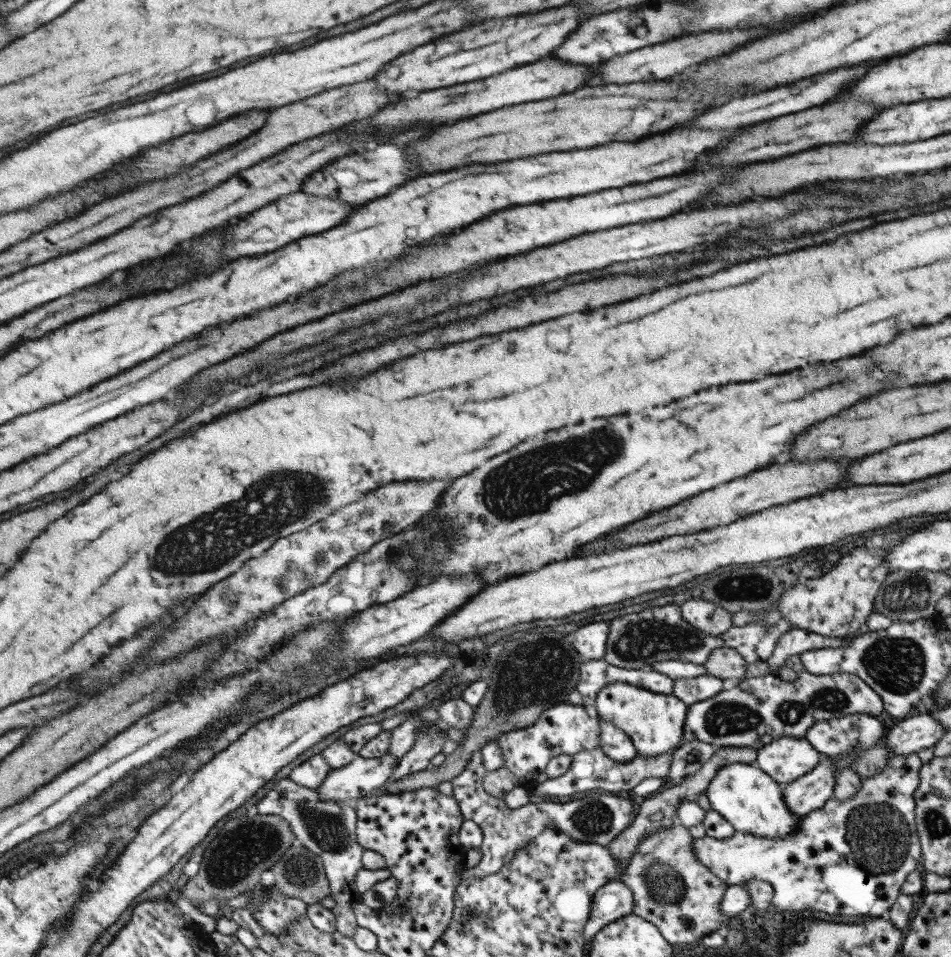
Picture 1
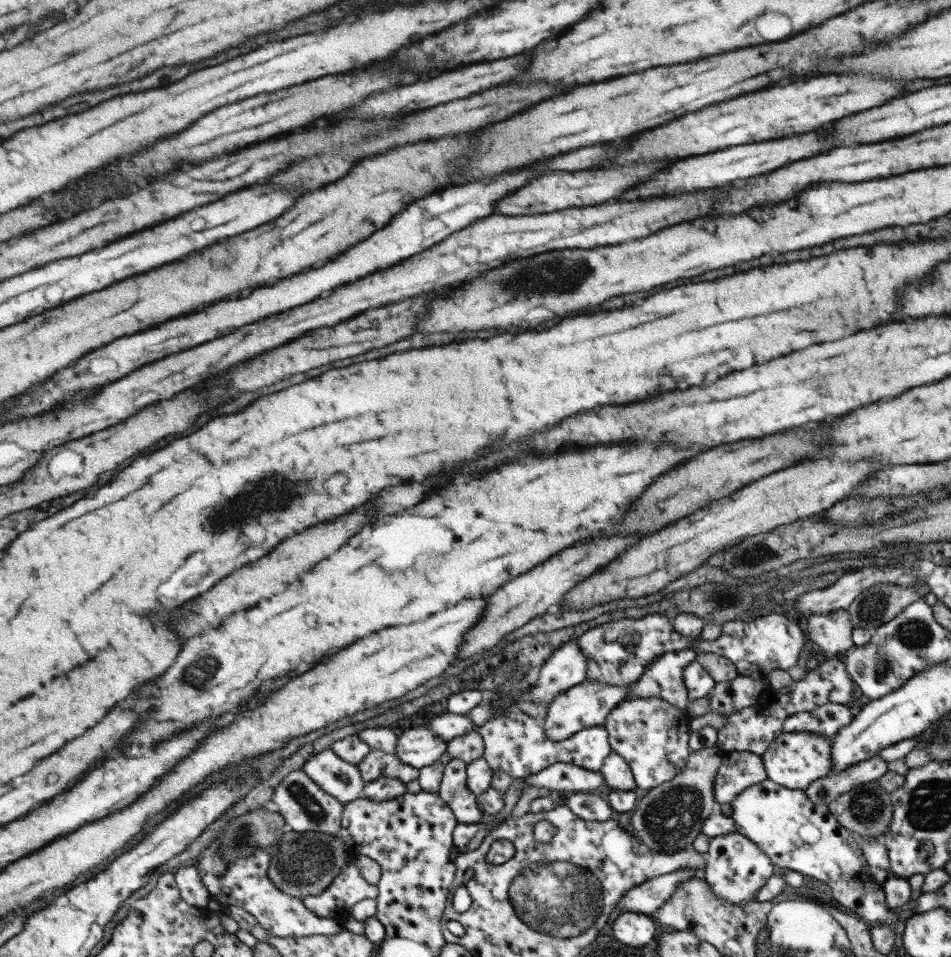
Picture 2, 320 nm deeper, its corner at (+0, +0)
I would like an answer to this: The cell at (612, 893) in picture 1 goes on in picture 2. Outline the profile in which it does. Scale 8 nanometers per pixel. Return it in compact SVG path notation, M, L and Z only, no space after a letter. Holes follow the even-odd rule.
M677 870L671 874L646 880L628 890L620 898L615 909L616 911L621 910L622 913L633 911L651 915L662 905L664 900L674 893L678 882L695 876L699 876L699 872L696 870Z

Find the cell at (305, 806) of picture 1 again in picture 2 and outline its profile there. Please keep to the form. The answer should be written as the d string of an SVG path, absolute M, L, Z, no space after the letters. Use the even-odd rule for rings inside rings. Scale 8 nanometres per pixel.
M302 769L290 771L273 793L273 802L279 806L278 812L293 830L324 832L336 837L342 830L342 818L346 804L322 790Z

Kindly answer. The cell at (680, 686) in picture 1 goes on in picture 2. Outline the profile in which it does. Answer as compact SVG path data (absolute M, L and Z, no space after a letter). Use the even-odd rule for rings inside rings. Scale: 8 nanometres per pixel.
M683 650L666 652L654 658L632 686L626 688L623 699L653 696L677 709L684 709L688 698L682 681L682 670L691 657L691 652Z

